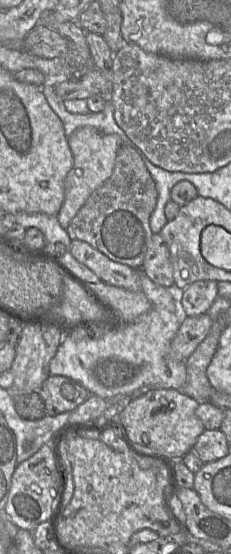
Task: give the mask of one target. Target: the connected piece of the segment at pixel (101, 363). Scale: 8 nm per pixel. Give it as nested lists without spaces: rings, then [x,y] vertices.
[[[143,269],[136,270],[142,291],[152,304],[151,310],[132,320],[128,326],[101,336],[87,335],[81,340],[74,340],[70,335],[64,335],[50,362],[51,375],[70,377],[102,398],[117,395],[134,395],[135,398],[158,388],[181,391],[187,378],[186,361],[176,361],[170,356],[171,342],[181,324],[174,298],[166,287],[154,283]]]

